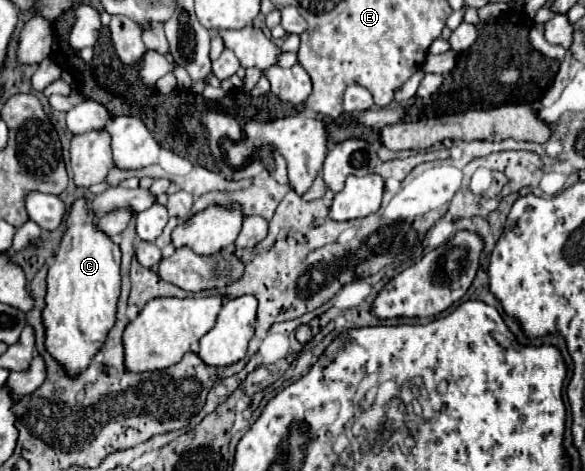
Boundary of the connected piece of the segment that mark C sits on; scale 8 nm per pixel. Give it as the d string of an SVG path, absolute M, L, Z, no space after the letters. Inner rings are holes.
M85 199L75 201L67 217L67 231L47 273L45 309L41 313L45 349L69 377L77 377L89 367L115 323L121 285L119 263L121 249L97 229L97 223L91 223L91 205Z

